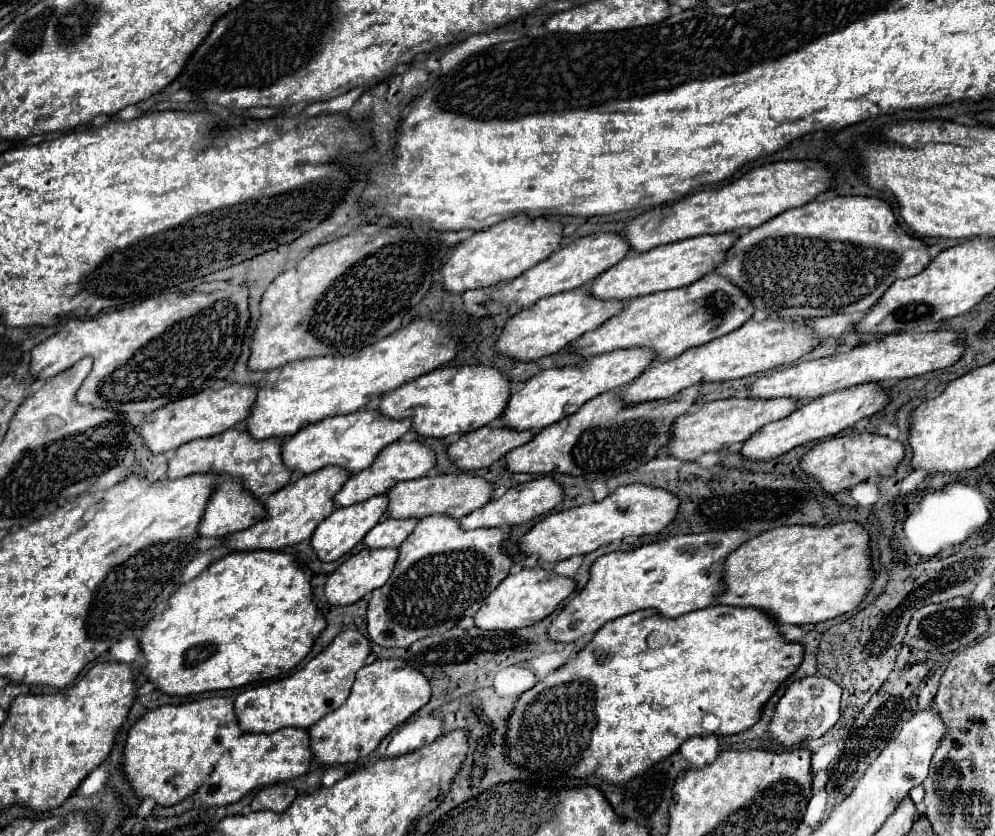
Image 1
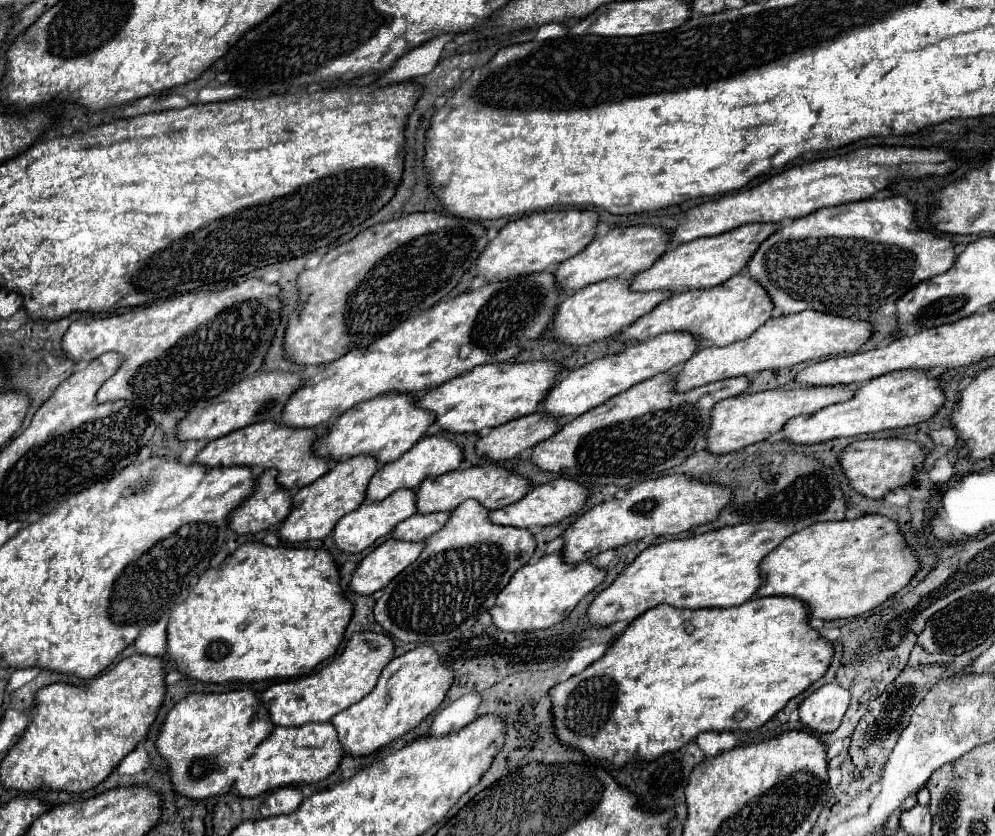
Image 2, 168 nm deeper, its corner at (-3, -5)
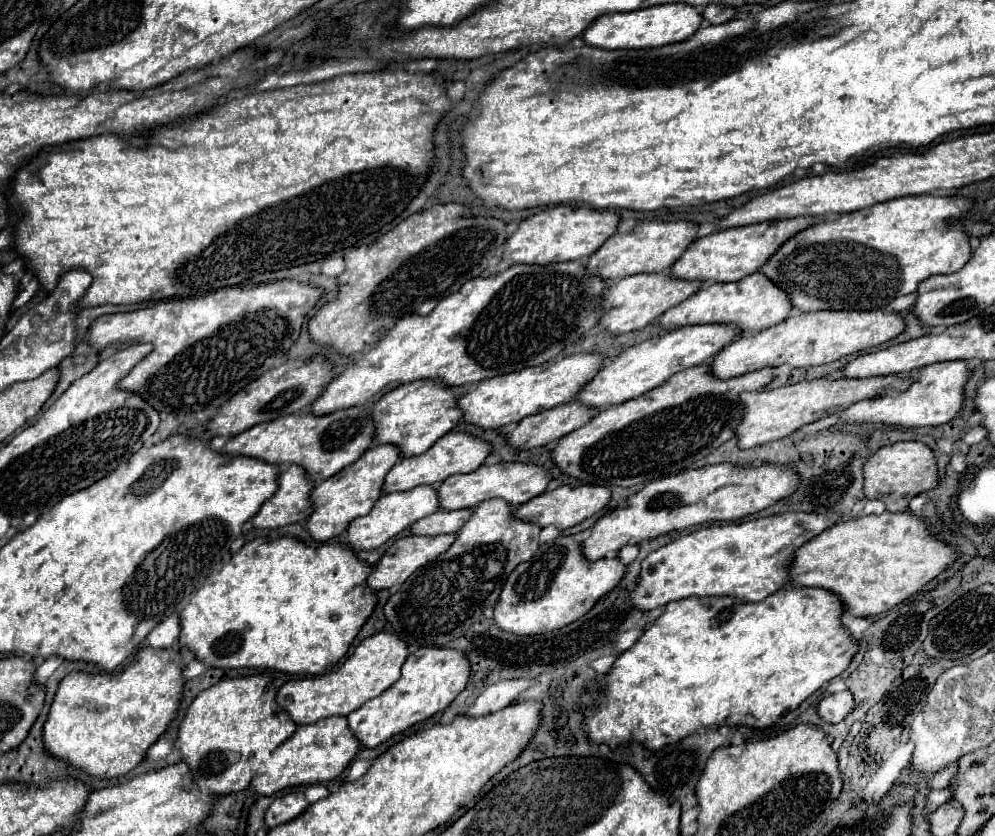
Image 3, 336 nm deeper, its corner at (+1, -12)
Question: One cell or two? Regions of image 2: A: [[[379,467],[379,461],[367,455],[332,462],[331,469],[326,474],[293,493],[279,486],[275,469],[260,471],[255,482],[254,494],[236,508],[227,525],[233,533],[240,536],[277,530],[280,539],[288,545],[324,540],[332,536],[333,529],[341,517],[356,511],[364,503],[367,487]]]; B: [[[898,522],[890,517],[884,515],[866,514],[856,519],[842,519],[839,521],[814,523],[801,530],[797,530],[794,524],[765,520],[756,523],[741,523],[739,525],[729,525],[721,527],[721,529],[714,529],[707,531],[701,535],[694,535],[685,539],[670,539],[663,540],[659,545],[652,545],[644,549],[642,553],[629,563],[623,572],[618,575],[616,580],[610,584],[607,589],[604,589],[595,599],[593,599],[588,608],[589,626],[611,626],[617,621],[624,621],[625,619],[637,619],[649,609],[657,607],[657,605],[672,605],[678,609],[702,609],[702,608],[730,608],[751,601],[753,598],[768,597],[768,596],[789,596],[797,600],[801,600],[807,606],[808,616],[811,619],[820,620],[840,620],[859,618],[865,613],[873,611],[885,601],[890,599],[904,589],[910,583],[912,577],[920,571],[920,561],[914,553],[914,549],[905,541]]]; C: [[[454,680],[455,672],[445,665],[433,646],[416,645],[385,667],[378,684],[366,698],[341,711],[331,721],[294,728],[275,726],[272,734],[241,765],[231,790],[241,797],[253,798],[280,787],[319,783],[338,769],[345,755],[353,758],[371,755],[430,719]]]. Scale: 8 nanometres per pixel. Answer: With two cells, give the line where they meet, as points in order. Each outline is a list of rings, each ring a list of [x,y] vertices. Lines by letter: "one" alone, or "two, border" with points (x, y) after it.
A: two, border (292, 493), (292, 508), (277, 530)
B: two, border (797, 532), (783, 539), (761, 561), (758, 569), (761, 582), (753, 594), (754, 597)
C: two, border (330, 722), (333, 724), (339, 743), (346, 754)

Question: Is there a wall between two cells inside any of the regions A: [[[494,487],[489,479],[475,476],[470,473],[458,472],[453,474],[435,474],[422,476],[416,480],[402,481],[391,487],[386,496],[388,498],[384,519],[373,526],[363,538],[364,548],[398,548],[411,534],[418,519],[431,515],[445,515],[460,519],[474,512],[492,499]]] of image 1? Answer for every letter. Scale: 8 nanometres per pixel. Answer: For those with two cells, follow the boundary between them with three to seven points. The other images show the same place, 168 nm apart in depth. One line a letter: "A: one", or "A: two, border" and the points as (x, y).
A: two, border (385, 518), (401, 518), (417, 519)

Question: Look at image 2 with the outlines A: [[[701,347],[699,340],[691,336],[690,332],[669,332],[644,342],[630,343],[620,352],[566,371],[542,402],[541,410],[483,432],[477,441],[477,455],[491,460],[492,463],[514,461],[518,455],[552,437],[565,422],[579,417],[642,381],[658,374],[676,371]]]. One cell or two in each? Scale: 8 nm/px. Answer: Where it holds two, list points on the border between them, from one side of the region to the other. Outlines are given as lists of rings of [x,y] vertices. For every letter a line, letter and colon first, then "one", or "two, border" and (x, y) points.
A: two, border (541, 409), (550, 416), (558, 418), (563, 423)

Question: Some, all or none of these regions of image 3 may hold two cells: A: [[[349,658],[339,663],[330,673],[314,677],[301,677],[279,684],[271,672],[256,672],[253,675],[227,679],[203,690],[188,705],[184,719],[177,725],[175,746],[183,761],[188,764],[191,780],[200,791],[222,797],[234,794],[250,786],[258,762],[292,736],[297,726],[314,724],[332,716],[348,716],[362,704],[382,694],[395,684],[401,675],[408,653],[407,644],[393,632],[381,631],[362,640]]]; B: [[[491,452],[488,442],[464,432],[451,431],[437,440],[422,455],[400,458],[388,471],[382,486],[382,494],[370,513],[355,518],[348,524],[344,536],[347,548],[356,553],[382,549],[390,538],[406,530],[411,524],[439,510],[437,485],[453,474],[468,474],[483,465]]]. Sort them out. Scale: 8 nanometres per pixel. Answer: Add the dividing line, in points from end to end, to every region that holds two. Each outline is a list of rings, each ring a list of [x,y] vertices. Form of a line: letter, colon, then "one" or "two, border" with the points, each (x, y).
A: two, border (280, 684), (275, 694), (275, 702), (288, 714), (288, 717), (296, 726)
B: two, border (435, 486), (418, 485), (406, 491), (391, 491), (382, 494)

